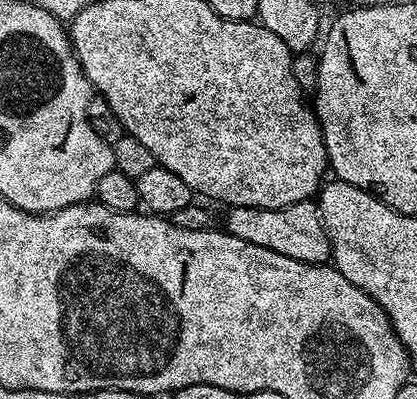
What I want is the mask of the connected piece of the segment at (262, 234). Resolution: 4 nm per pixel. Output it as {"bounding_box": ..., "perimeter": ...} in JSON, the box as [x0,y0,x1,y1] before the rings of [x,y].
{"bounding_box":[225,200,331,264],"perimeter":[[[302,200],[284,208],[228,207],[226,212],[225,231],[231,236],[253,242],[253,246],[265,246],[265,250],[277,250],[277,254],[285,254],[285,258],[297,258],[306,264],[327,264],[331,260],[331,243],[318,203]]]}

